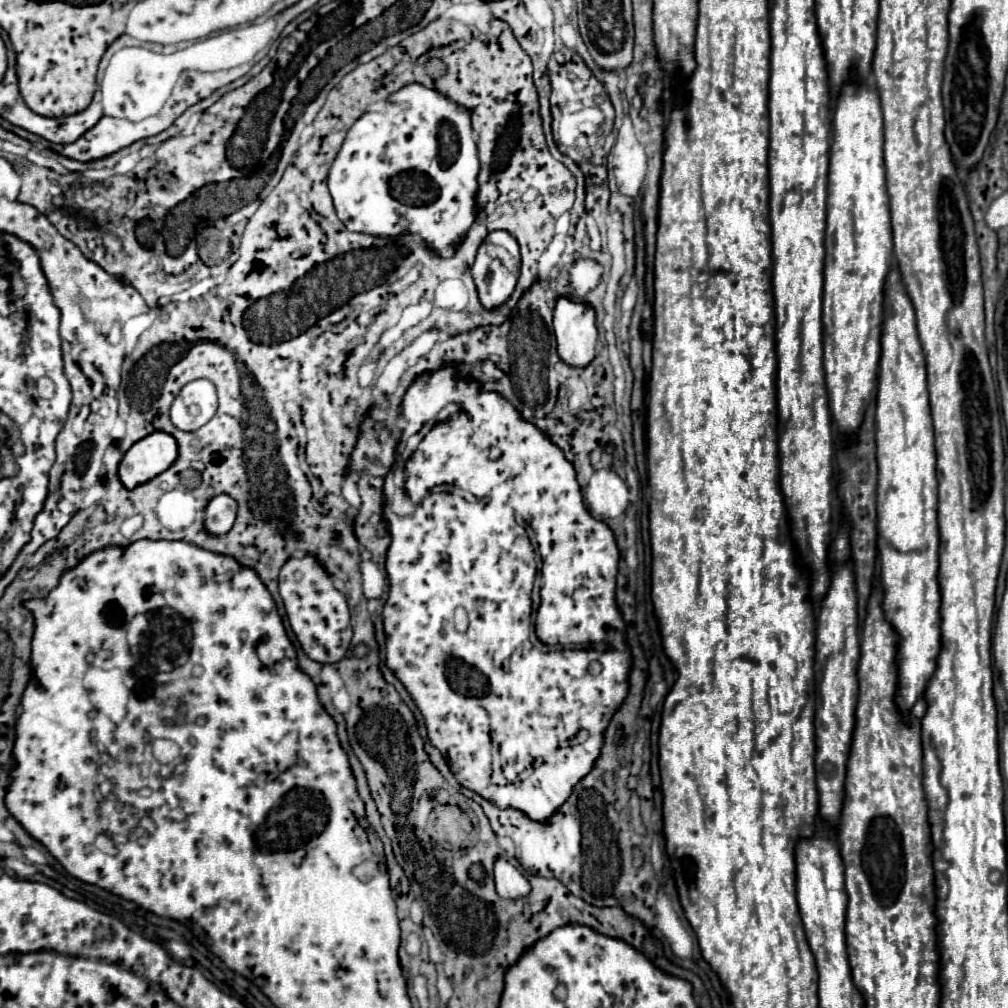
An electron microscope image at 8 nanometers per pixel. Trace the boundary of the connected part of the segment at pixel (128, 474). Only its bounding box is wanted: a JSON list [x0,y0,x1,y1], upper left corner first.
[119,432,177,490]

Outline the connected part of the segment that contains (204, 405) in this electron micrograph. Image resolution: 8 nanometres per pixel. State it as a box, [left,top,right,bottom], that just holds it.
[171,380,217,432]

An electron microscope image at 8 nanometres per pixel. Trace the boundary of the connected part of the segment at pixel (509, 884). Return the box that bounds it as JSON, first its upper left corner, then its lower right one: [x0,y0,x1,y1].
[493,858,531,898]

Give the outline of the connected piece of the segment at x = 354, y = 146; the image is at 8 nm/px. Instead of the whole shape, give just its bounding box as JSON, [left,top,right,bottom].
[329,82,479,256]

